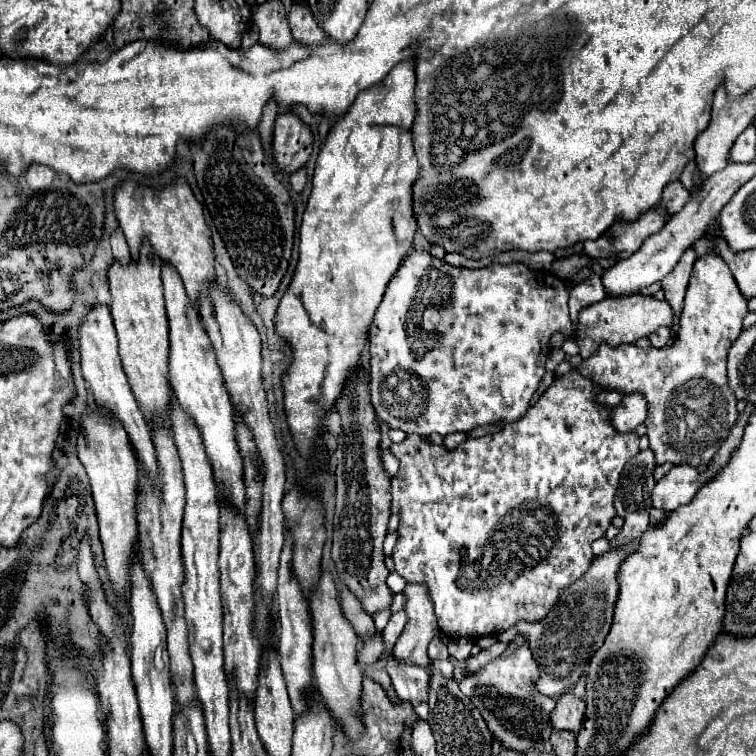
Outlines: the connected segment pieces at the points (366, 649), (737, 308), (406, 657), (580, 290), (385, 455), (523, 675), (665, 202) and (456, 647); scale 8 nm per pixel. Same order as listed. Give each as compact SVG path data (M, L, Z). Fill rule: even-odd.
M377 631L377 635L373 639L365 639L363 641L363 649L357 655L359 663L365 663L365 665L375 663L381 651L383 651L383 639L381 639L381 631Z
M711 249L705 255L701 255L695 265L689 279L683 311L681 311L681 329L679 337L671 347L665 349L639 349L637 345L621 345L621 347L609 347L601 345L595 355L581 361L577 367L581 375L595 379L595 383L601 383L607 389L633 393L639 391L645 395L649 405L647 415L647 435L649 435L649 447L655 453L657 463L673 463L673 465L707 465L711 457L721 447L725 435L729 435L733 423L738 418L737 401L733 399L733 393L727 385L727 353L733 341L741 333L743 317L747 315L747 301L737 291L737 285L733 283L733 275L723 261L723 257Z
M407 585L403 593L407 595L405 611L407 611L409 623L405 625L393 649L393 657L399 663L427 669L431 663L427 657L427 645L435 635L439 635L433 605L423 585Z
M591 273L585 281L577 283L573 289L571 289L571 299L569 299L569 311L571 311L571 319L573 319L573 327L575 327L575 321L577 321L577 313L583 309L583 307L589 307L597 301L605 299L605 289L603 289L603 283L601 283L601 277L597 273Z
M389 449L381 450L381 459L383 468L388 472L390 476L396 475L399 470L399 461L389 451Z
M511 643L501 657L497 657L495 661L487 663L479 671L459 681L459 689L481 711L489 731L501 743L501 747L517 751L517 753L529 753L531 749L539 747L541 741L549 739L553 731L553 723L549 715L557 703L553 697L541 695L537 691L535 687L537 679L539 679L539 667L531 655L531 649L515 647ZM479 685L493 687L493 689L477 689Z
M671 181L665 189L663 189L663 199L661 205L673 215L677 211L681 211L687 201L691 199L691 193L681 185L681 181Z
M467 637L451 640L448 643L448 651L452 657L459 661L463 661L470 656L473 644L473 641L471 641L471 639L467 639Z

